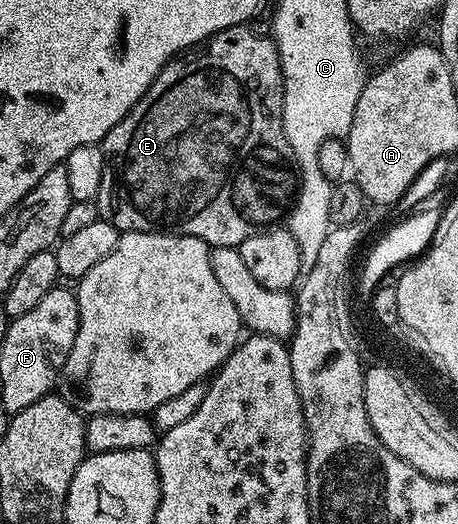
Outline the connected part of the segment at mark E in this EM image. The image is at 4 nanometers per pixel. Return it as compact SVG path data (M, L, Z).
M242 24L232 26L218 34L212 34L204 42L186 50L183 54L178 54L162 68L159 76L149 87L147 92L107 132L107 136L99 144L104 150L107 159L108 169L117 177L119 185L125 189L125 194L117 198L117 211L111 215L111 221L118 231L138 230L139 232L164 232L166 234L186 234L195 236L203 240L210 248L214 246L236 246L240 247L243 240L247 240L251 235L258 233L266 224L277 224L281 218L281 210L288 211L291 203L296 199L299 189L299 174L295 169L295 159L293 149L289 146L289 141L285 135L285 129L281 123L281 101L285 99L285 81L281 71L281 57L277 51L277 44L272 37L256 34L252 30L252 25Z

